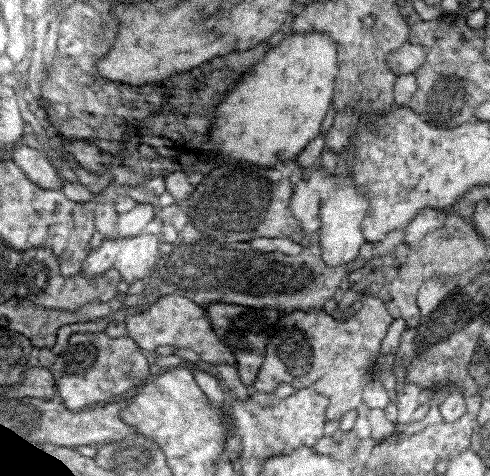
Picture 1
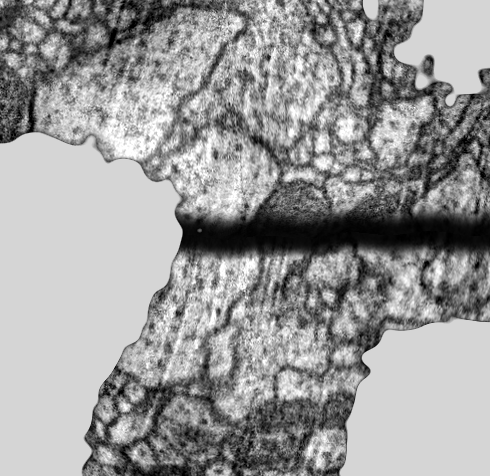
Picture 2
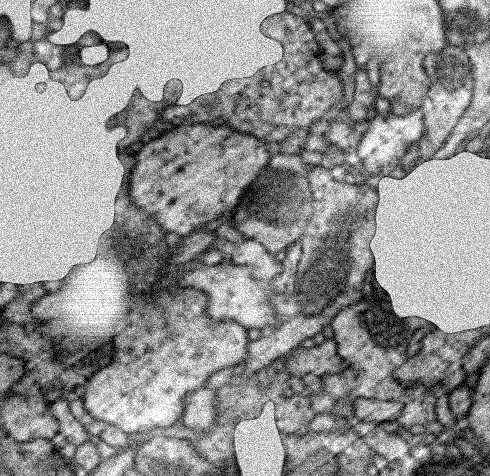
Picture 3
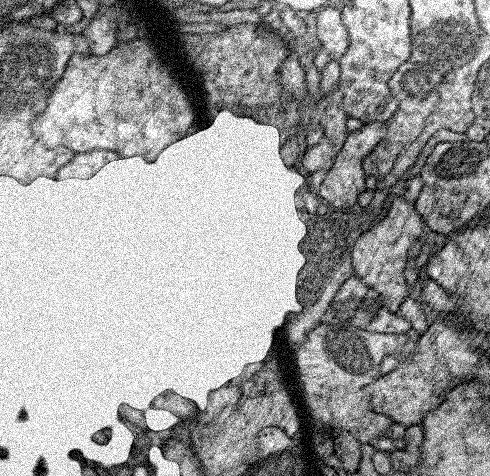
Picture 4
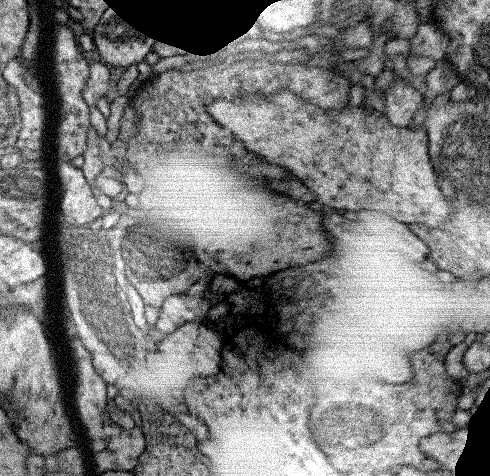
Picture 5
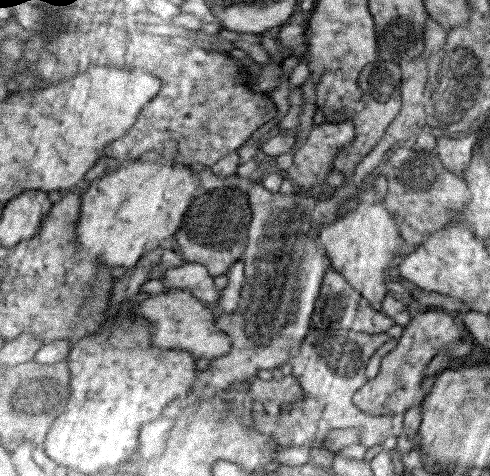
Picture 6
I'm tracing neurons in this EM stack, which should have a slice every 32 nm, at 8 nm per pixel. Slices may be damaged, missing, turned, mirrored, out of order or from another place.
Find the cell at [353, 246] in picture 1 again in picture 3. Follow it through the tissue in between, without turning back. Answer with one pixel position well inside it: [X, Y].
[233, 294]

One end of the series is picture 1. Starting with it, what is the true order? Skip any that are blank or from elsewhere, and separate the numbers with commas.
1, 4, 5, 6, 2, 3

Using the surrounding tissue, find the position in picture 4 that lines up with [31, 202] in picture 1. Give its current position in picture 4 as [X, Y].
[366, 43]

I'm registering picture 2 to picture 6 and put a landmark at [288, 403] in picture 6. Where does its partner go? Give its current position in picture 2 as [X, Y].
[342, 282]

